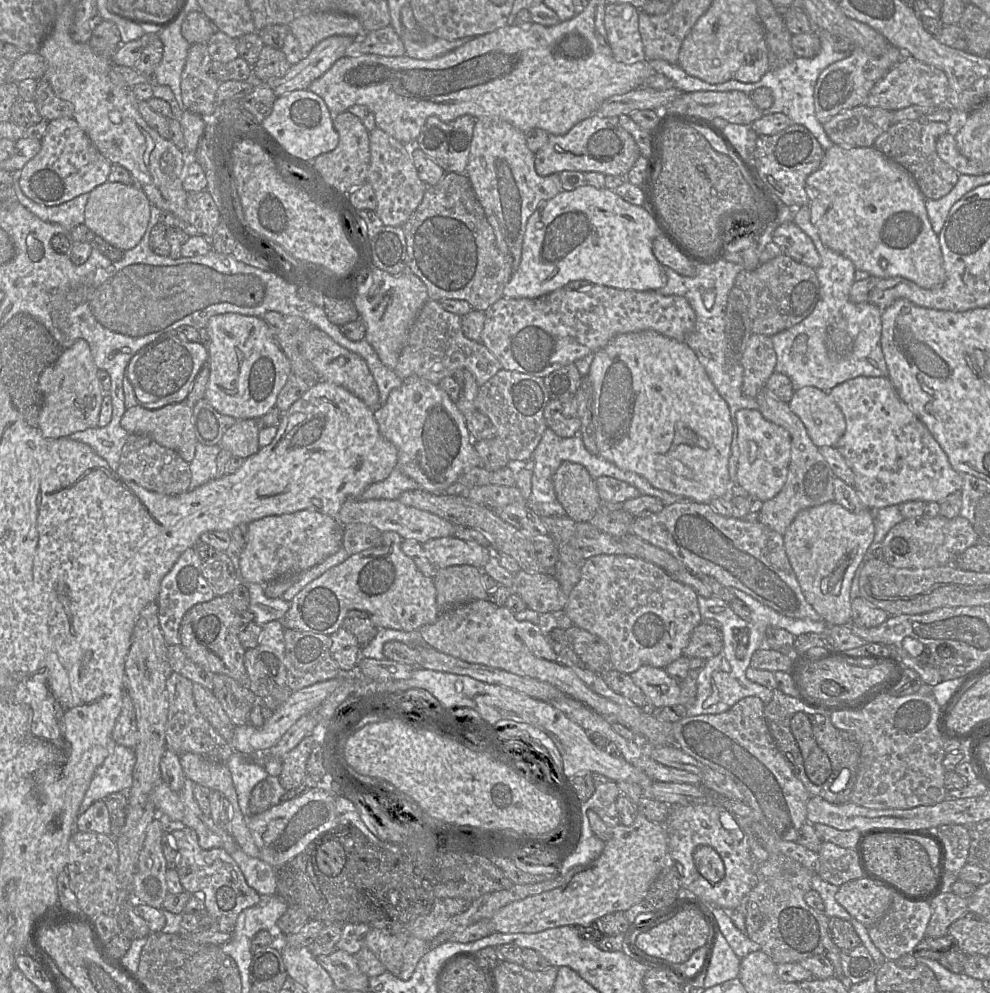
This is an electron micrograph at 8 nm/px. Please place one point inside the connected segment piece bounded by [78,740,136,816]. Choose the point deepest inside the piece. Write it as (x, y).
(115, 774)

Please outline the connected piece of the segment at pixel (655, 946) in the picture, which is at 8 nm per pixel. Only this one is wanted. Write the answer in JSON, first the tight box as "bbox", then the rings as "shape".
{"bbox":[630,908,708,967],"shape":[[[693,908],[683,910],[673,918],[660,922],[649,929],[638,928],[630,936],[630,942],[635,948],[672,967],[675,966],[674,964],[686,962],[695,950],[706,945],[708,939],[708,926],[699,911]]]}

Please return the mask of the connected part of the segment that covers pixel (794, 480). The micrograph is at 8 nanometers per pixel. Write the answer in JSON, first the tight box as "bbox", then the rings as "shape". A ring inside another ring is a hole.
{"bbox":[756,385,835,535],"shape":[[[766,385],[760,390],[756,399],[759,404],[759,411],[763,417],[783,427],[791,437],[791,460],[786,482],[777,495],[763,503],[758,518],[758,521],[762,524],[784,535],[786,529],[801,510],[834,500],[833,481],[835,476],[820,453],[819,447],[811,440],[803,422],[790,409],[788,403],[772,395],[771,391],[766,388]]]}

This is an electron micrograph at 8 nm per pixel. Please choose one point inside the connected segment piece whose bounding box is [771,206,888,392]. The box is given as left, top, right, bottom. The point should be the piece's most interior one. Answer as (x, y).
(840, 340)

